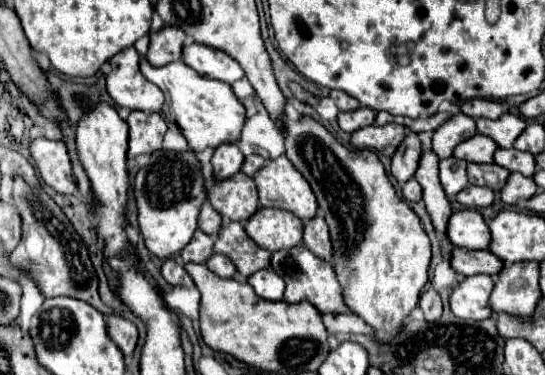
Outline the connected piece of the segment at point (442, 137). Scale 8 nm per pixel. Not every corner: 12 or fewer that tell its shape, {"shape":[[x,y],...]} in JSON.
{"shape":[[466,114],[434,130],[432,148],[450,158],[462,140],[478,134]]}

